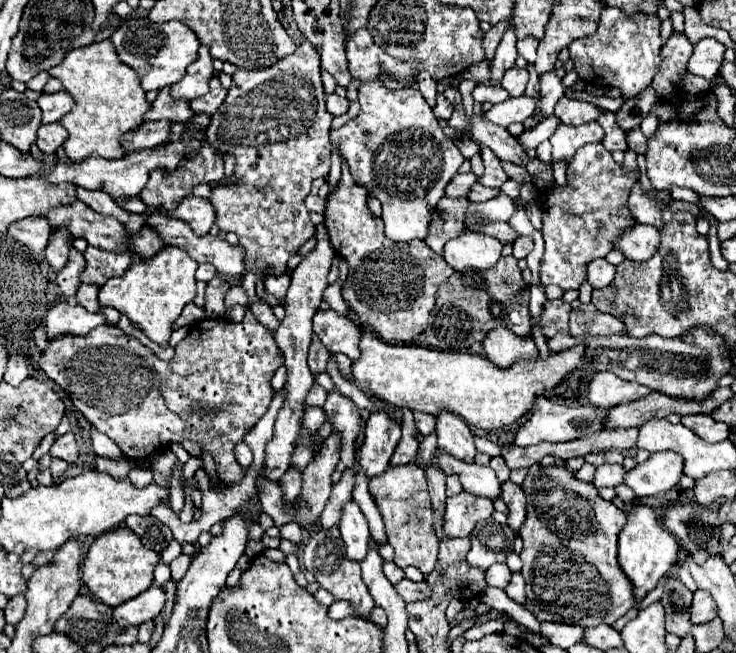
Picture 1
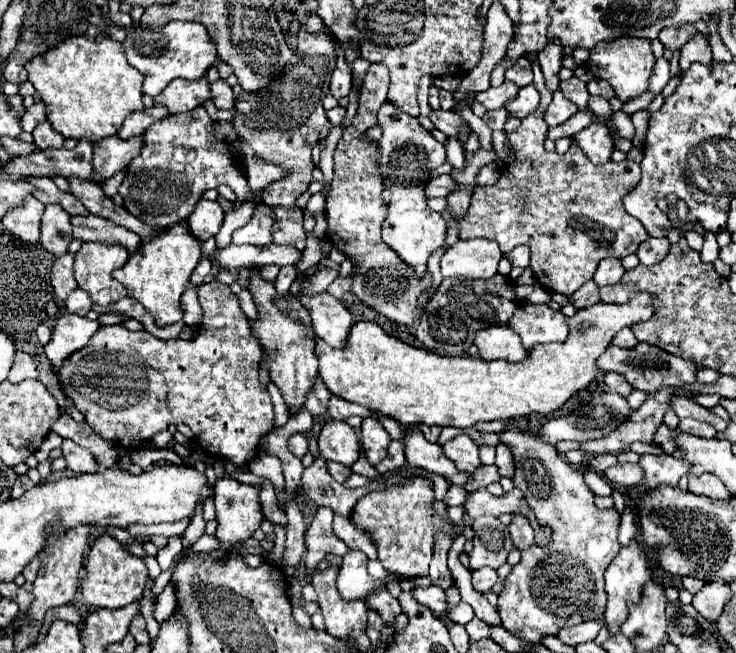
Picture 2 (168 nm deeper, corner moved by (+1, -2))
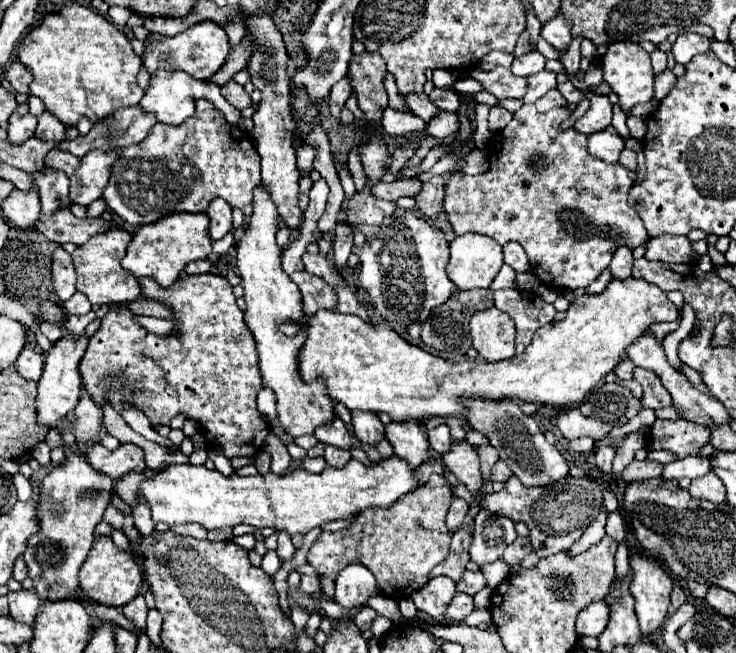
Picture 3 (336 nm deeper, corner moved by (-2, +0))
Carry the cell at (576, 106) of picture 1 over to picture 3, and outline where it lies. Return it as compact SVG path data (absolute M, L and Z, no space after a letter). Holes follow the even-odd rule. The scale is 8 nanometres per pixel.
M550 90L550 94L546 94L544 98L540 98L536 102L536 110L538 112L548 112L552 108L562 108L562 106L568 106L568 102L558 90Z

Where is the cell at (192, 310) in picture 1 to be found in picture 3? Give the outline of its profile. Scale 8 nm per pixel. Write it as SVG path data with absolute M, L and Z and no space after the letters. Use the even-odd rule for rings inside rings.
M66 334L58 342L54 342L52 348L48 350L44 374L38 380L38 404L36 404L36 408L38 408L38 422L42 426L54 428L60 418L64 418L70 410L76 408L78 398L80 398L80 386L82 386L80 372L78 372L78 362L82 360L82 356L86 352L88 340L90 338L86 334L82 334L78 338L72 336L72 334Z

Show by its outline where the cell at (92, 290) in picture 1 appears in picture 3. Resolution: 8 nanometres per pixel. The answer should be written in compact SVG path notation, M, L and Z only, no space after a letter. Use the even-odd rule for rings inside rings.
M76 292L70 300L64 302L64 310L66 314L88 314L90 312L90 302L82 292Z

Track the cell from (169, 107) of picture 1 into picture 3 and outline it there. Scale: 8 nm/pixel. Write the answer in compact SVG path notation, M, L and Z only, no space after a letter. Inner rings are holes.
M128 106L122 110L116 110L102 122L96 122L88 136L78 136L74 140L64 140L56 148L70 152L78 158L82 158L86 152L100 148L100 150L112 150L112 148L124 148L136 142L142 142L148 136L148 130L158 120L154 114L146 114L140 106Z

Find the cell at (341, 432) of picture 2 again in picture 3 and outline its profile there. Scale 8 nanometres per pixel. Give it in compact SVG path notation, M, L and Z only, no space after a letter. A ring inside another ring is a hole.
M326 444L326 448L324 448L324 460L326 460L330 466L342 468L348 460L352 460L352 454L350 454L350 450L346 450L346 448L338 448L338 446Z

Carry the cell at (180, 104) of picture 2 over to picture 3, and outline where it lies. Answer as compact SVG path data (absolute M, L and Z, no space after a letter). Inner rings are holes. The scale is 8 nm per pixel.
M162 70L162 72L154 74L154 78L150 78L150 88L146 90L146 96L142 98L140 106L142 106L142 110L156 114L158 122L164 122L164 124L180 124L180 122L184 122L186 118L190 118L190 116L194 114L194 110L196 110L194 102L196 102L198 98L210 100L210 102L216 106L216 110L220 110L220 112L224 114L226 122L238 124L238 120L240 120L240 110L236 110L234 106L230 106L230 104L222 98L218 84L216 84L216 82L210 82L210 80L198 82L196 78L190 78L186 72L174 72L174 74L170 74L170 72L164 72L164 70Z

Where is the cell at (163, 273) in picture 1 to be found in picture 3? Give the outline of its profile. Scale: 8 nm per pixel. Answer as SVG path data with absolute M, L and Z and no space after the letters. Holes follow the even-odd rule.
M172 214L166 216L150 226L142 226L122 260L122 268L132 272L138 280L140 278L152 278L158 286L170 288L174 282L184 274L184 268L188 262L194 262L198 258L206 258L212 252L212 240L208 238L208 216L202 214Z

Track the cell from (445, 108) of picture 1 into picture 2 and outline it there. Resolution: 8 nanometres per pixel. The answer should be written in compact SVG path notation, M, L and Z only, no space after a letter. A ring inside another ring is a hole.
M461 108L461 118L465 118L465 121L469 123L471 130L478 134L482 149L493 149L493 130L491 130L481 118L473 114L469 108Z

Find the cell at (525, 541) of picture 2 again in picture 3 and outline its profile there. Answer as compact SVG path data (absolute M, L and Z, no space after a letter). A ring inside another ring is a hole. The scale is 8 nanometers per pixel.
M518 536L504 552L504 560L514 566L514 564L520 564L528 554L532 552L532 546L530 546L530 540L526 536Z

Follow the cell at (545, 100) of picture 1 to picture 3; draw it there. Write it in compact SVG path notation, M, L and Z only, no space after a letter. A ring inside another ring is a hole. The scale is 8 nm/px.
M558 14L558 16L552 18L552 20L548 20L548 22L542 26L540 36L542 36L550 46L554 46L554 48L560 52L560 56L566 52L566 48L568 48L570 42L572 42L570 24L562 18L562 14Z

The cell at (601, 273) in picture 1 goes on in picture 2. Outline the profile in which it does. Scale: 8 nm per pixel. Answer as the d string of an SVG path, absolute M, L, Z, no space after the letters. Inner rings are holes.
M609 256L609 258L603 258L603 260L599 262L599 268L597 268L593 280L595 280L597 286L617 284L617 282L621 280L623 272L625 272L625 268L623 268L623 264L621 264L621 258Z

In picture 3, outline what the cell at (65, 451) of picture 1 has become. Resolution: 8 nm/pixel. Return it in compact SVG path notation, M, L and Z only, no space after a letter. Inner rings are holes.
M92 444L84 458L90 466L94 466L94 470L104 472L114 480L122 478L130 470L146 470L144 450L134 444L122 444L116 452L110 452L102 444Z

